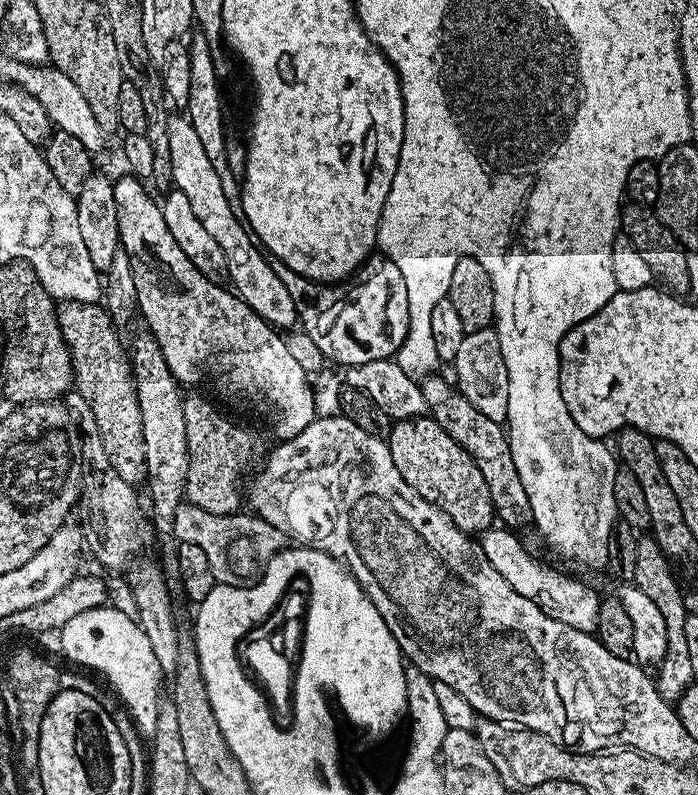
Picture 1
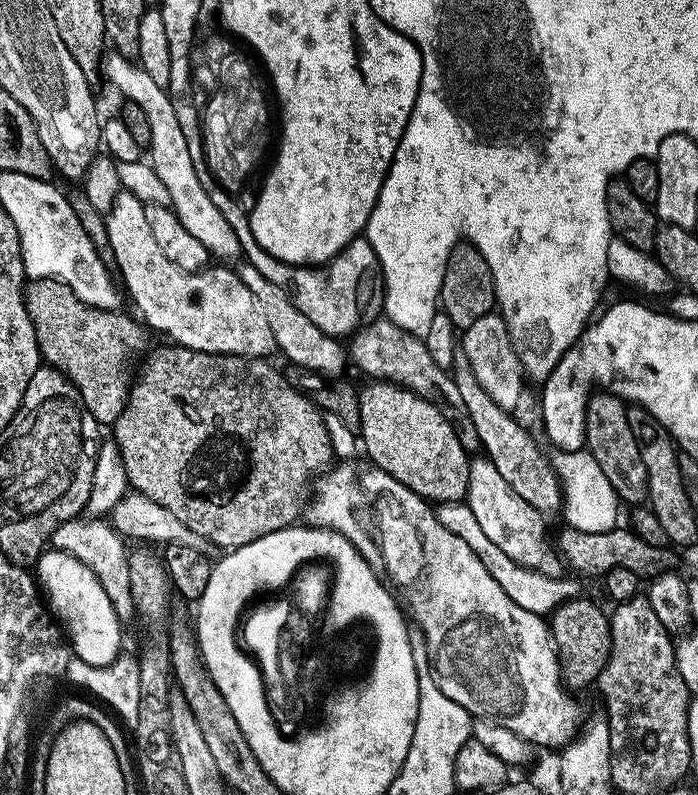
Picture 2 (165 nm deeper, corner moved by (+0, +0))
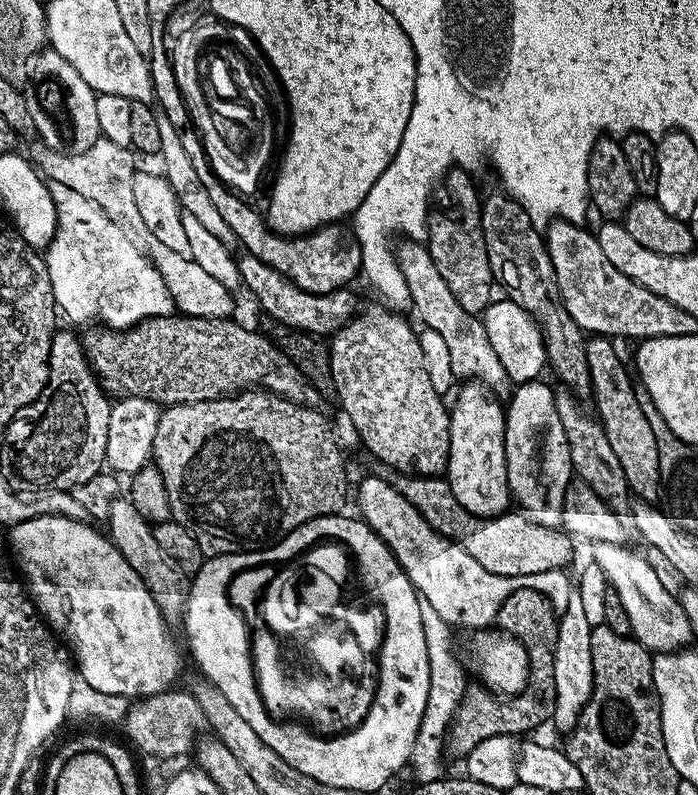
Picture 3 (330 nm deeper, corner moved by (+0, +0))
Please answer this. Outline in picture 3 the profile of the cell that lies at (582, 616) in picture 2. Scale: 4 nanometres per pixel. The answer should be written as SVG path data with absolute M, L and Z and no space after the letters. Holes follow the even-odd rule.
M536 589L515 590L498 610L494 624L499 631L508 632L515 640L522 642L528 652L528 684L519 696L501 698L479 683L469 683L464 689L464 697L452 719L452 725L448 728L446 752L449 757L467 758L470 750L474 750L478 742L486 742L486 738L523 737L523 732L532 732L544 723L547 725L556 708L554 650L560 622L552 600Z

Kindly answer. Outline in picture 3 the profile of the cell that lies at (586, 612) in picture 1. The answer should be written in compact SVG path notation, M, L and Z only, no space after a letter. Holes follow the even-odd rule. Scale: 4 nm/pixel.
M368 476L361 482L360 512L364 523L388 543L389 550L395 554L423 603L434 606L434 614L450 626L461 624L467 630L487 629L495 621L506 598L515 590L536 589L558 604L567 599L571 589L568 574L563 569L536 575L490 574L490 570L474 562L474 558L470 558L470 554L466 554L466 550L462 550L453 540L435 532L424 521L420 511L392 483L380 476Z

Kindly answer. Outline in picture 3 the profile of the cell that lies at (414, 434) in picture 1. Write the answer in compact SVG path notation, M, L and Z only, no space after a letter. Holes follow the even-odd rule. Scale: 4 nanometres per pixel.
M387 307L368 308L353 315L344 327L331 337L328 353L334 378L335 399L340 399L354 431L376 460L396 468L400 474L440 476L448 466L450 450L449 409L444 408L441 393L430 386L430 374L426 374L426 358L422 358L422 346L417 329L403 320L401 313Z

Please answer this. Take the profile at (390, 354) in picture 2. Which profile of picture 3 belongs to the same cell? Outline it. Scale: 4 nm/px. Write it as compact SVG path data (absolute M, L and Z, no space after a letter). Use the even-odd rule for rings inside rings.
M244 254L239 257L238 263L243 287L245 289L248 287L252 291L253 298L260 303L260 308L268 320L277 320L300 332L308 332L312 336L328 338L344 327L357 311L356 296L348 288L340 288L330 294L310 294L302 290L302 286L278 274L278 270L266 266L266 262L258 258Z

